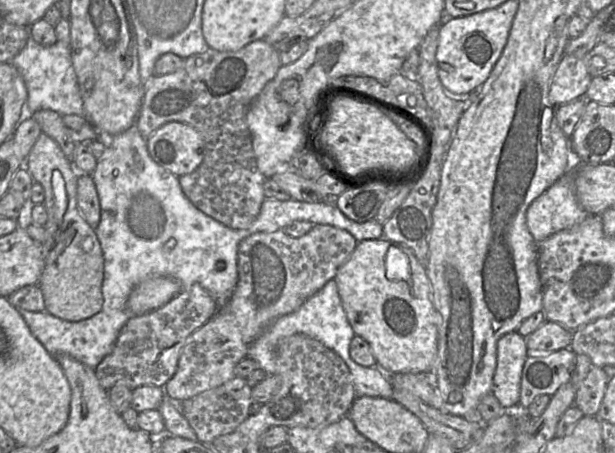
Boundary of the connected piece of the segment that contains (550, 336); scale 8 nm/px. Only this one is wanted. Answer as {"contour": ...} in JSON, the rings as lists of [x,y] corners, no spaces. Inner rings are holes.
{"contour":[[[546,320],[538,329],[525,337],[528,356],[549,354],[570,348],[572,332],[559,323]]]}

